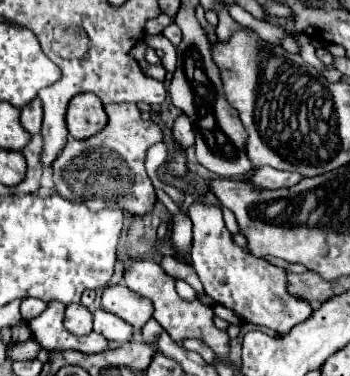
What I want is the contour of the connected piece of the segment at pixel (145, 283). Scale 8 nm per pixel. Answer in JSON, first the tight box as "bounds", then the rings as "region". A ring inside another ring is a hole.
{"bounds":[124,258,230,360],"region":[[[148,258],[140,260],[140,262],[134,262],[126,270],[126,274],[124,274],[124,284],[130,290],[134,290],[134,292],[142,294],[144,298],[152,300],[152,304],[154,304],[154,318],[164,326],[164,330],[178,344],[182,340],[186,340],[186,338],[200,338],[200,340],[204,340],[216,352],[218,358],[226,360],[230,356],[230,338],[228,338],[226,330],[220,330],[220,328],[214,326],[214,320],[212,320],[214,312],[212,312],[212,308],[204,306],[200,300],[192,300],[192,302],[182,300],[176,294],[176,290],[174,290],[174,278],[170,278],[156,262],[148,260]],[[132,282],[136,282],[136,284],[132,284]]]}

